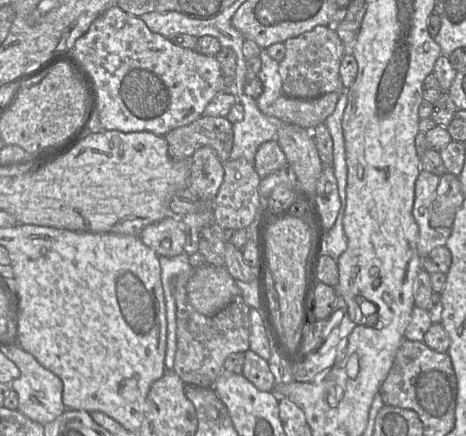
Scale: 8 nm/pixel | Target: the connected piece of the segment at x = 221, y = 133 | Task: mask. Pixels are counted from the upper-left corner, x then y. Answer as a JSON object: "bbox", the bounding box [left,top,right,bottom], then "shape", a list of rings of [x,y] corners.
{"bbox":[164,115,233,164],"shape":[[[202,115],[192,123],[178,127],[168,132],[164,138],[168,143],[168,153],[176,160],[190,160],[194,152],[203,146],[213,148],[219,160],[224,164],[230,159],[233,147],[233,126],[226,117],[212,117]]]}

